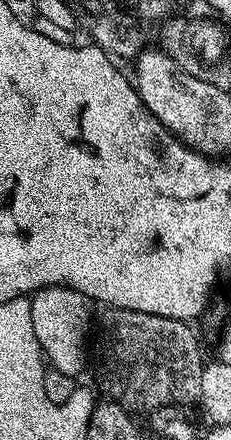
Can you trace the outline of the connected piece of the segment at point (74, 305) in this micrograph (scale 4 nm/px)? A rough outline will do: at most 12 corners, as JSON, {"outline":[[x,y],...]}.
{"outline":[[50,285],[30,294],[46,364],[87,365],[92,302]]}

